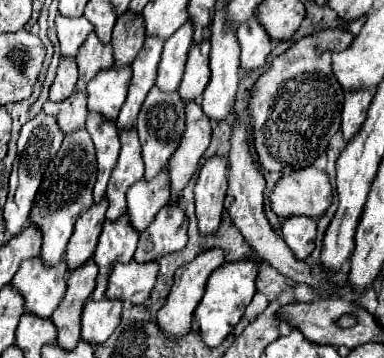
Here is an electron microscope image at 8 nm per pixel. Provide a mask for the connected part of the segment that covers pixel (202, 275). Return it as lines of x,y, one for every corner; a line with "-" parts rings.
211,247
209,251
197,255
197,259
193,259
191,263
187,263
185,267
179,267
175,271
175,277
173,277
173,287
171,287
171,293
167,297
167,303
161,307
159,315
157,315
157,323
161,327
161,331
169,337
183,337
185,333
189,333
191,329
191,317
193,317
193,311
195,307
199,305
201,297
203,297
203,291
205,291
205,283
209,279
209,275
221,267
225,263
225,249
221,247

